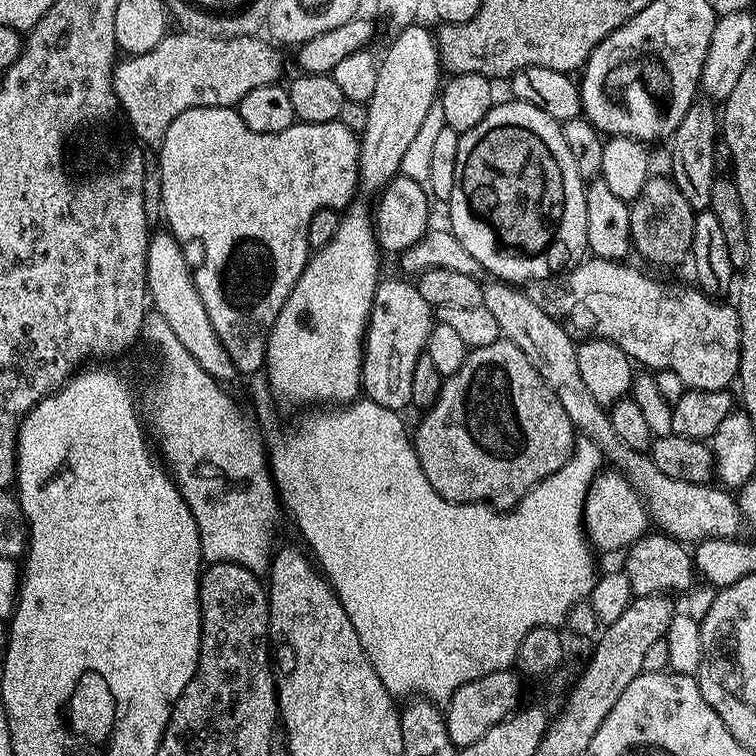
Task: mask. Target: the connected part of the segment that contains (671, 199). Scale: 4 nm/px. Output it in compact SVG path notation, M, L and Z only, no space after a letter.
M649 176L638 198L630 204L630 228L633 249L654 264L676 264L689 255L693 242L696 210L667 176Z

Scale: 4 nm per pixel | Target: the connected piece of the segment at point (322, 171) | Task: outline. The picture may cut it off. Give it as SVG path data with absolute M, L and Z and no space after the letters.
M195 108L186 110L170 122L170 126L164 135L164 141L158 149L160 162L160 181L162 182L162 194L160 195L160 207L162 220L167 231L171 232L181 245L200 244L200 265L195 265L194 279L198 298L202 298L202 306L206 306L206 314L210 314L210 323L214 326L214 334L226 346L226 354L230 354L230 362L234 362L237 373L261 371L264 368L264 355L268 345L268 335L286 302L290 298L290 290L298 282L306 263L306 226L310 226L310 218L318 214L323 208L343 210L348 207L348 140L350 134L346 126L342 126L340 119L330 122L318 122L317 124L295 123L278 134L258 134L242 122L239 111L236 108Z

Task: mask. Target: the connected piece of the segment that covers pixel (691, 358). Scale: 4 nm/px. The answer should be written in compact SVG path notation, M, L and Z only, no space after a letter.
M585 258L579 264L568 269L567 272L552 276L549 280L534 280L527 285L526 291L530 302L534 302L534 306L538 306L546 314L550 314L550 318L554 318L554 322L558 322L558 326L562 326L562 330L566 330L566 334L570 334L573 340L579 342L582 340L609 340L614 342L614 346L618 346L627 354L629 360L637 365L645 364L645 369L661 372L662 370L674 370L674 374L678 374L678 378L682 378L685 389L697 388L698 390L725 390L729 387L728 383L735 381L740 374L740 313L735 307L732 308L728 304L720 304L719 299L707 296L706 293L700 291L699 287L683 288L680 284L659 284L656 280L651 280L648 276L643 276L636 268L631 268L628 262L619 262L616 260L597 260L595 258Z

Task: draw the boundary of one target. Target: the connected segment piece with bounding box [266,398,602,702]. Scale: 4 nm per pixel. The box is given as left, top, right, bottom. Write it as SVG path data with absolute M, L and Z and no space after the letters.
M357 398L339 406L320 406L315 410L304 410L301 412L304 413L302 413L297 420L292 420L289 424L280 424L277 428L270 429L268 436L266 432L266 460L270 465L270 471L276 485L276 491L279 499L282 501L283 507L284 504L288 507L288 512L292 515L292 520L296 523L297 530L304 535L304 540L308 543L309 549L307 548L307 551L314 557L319 571L322 573L324 579L331 584L332 589L336 591L336 597L342 602L342 606L346 610L346 614L350 618L350 622L358 634L358 642L362 642L362 650L366 650L366 658L370 658L370 666L374 666L378 678L382 678L382 686L386 686L386 690L393 698L401 698L400 696L404 696L403 698L423 698L433 702L446 702L452 697L454 690L458 690L458 686L462 686L474 678L482 678L486 674L494 674L495 672L503 672L511 669L516 663L518 646L522 646L522 638L526 638L526 634L530 634L530 630L534 630L535 628L559 629L561 625L567 621L573 606L581 603L585 598L591 597L598 579L595 560L597 557L594 555L593 549L590 547L588 537L584 531L584 503L586 502L586 494L592 485L592 480L602 471L602 457L598 450L598 446L594 446L594 442L585 438L577 439L576 446L572 450L572 457L566 462L566 466L562 466L562 470L550 474L544 480L540 481L539 484L532 487L530 491L516 503L516 507L507 510L493 510L487 504L456 504L452 500L442 498L442 494L438 494L434 490L430 478L426 478L426 474L422 470L422 462L418 462L418 458L416 457L416 445L413 437L410 435L409 429L408 432L404 429L403 415L401 415L400 412L390 410L386 406L378 406L378 402L374 402L367 398Z

